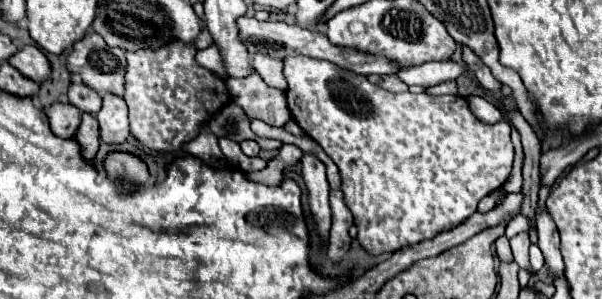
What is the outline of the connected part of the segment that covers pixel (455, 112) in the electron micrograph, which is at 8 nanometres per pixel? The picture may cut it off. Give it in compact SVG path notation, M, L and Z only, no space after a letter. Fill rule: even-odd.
M294 55L294 57L286 57L284 59L284 77L288 81L288 89L286 89L286 97L288 97L288 107L292 111L292 119L308 133L308 137L312 137L328 155L330 159L338 165L340 175L342 175L342 191L344 191L344 199L348 209L354 215L354 223L358 225L358 241L362 243L362 247L372 253L372 255L380 255L384 251L396 251L404 245L414 245L420 243L424 239L432 239L442 231L448 231L452 227L456 227L458 223L466 221L472 213L476 213L476 205L478 201L496 191L498 187L504 185L506 177L512 171L512 161L514 161L514 147L510 141L510 123L496 123L496 125L486 125L480 123L468 109L468 103L464 97L460 95L442 95L442 97L430 97L426 93L390 93L384 91L376 85L372 85L364 75L358 73L350 73L346 69L338 69L336 65L332 65L330 61L318 61L318 59L310 59L310 57L302 57L302 55Z

